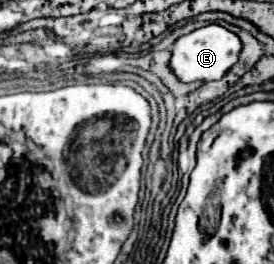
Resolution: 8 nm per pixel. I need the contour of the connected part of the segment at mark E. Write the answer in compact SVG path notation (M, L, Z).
M207 24L175 40L175 44L171 46L169 68L173 70L177 80L185 84L213 82L213 80L221 80L237 64L241 50L243 50L243 42L235 32L227 30L221 24Z

